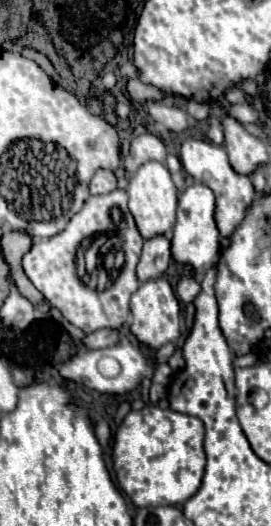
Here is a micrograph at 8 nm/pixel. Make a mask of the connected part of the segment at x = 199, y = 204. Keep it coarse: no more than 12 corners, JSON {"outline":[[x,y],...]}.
{"outline":[[194,183],[178,199],[172,259],[200,281],[218,261],[214,193]]}

